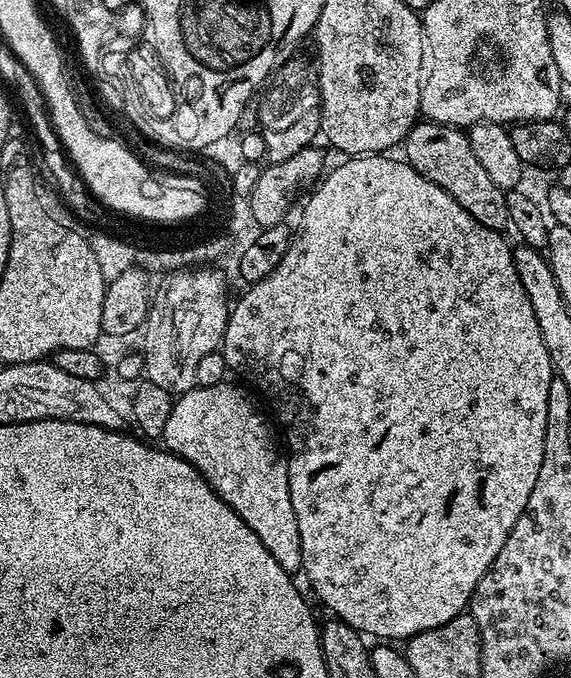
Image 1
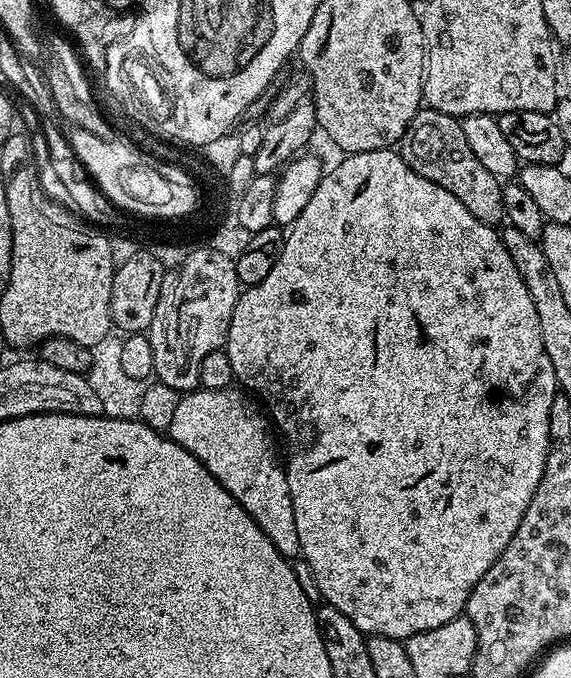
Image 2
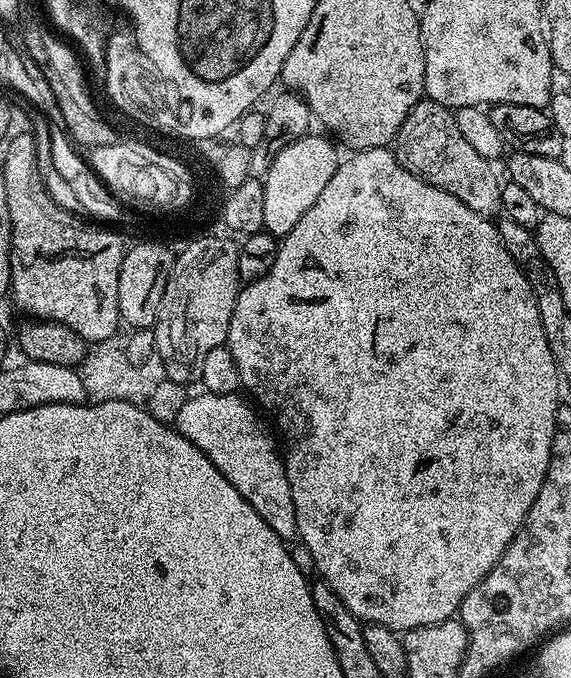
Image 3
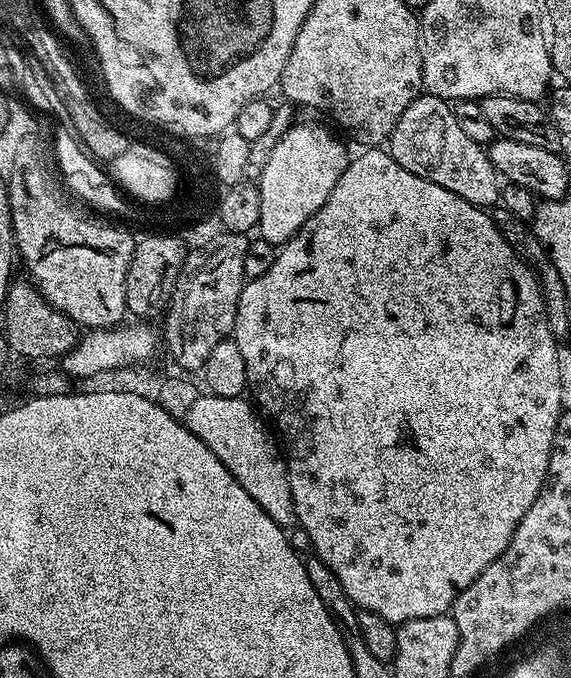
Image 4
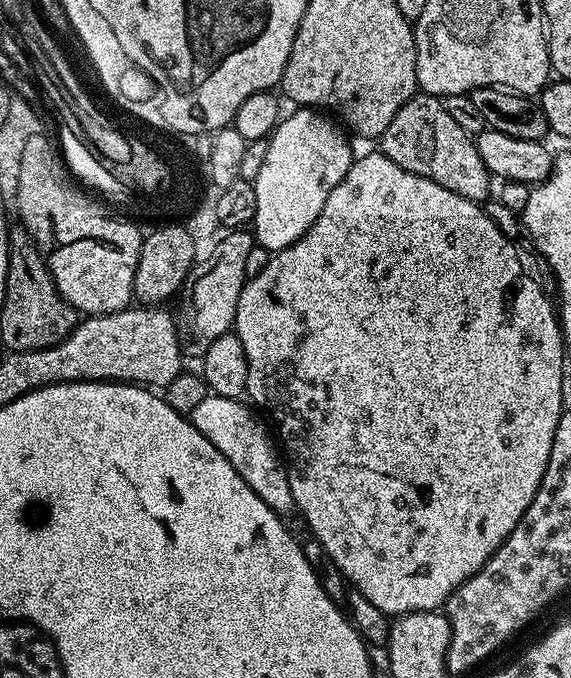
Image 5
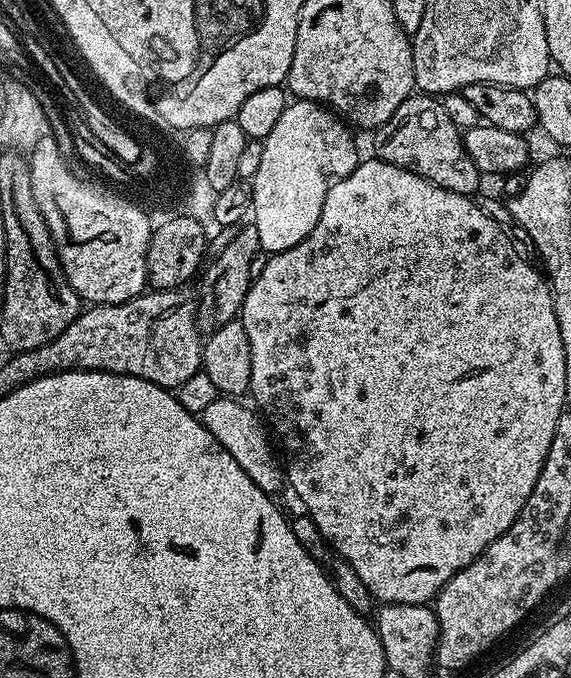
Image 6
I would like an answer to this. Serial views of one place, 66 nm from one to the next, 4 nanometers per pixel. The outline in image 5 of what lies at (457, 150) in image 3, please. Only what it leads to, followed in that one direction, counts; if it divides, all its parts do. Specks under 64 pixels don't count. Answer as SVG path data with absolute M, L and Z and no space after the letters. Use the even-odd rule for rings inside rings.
M417 94L408 99L394 114L394 122L378 137L378 148L402 170L430 178L430 182L438 182L438 186L446 186L462 198L477 202L489 199L493 177L482 162L482 154L478 154L475 139L450 118L441 97Z

